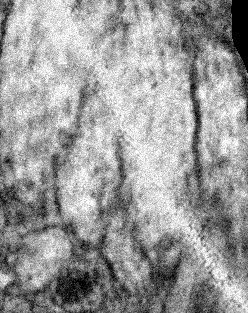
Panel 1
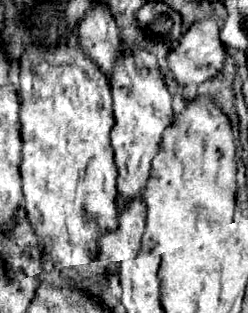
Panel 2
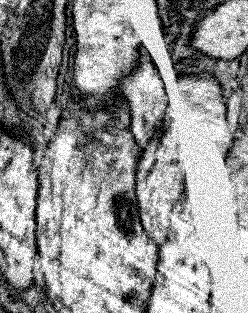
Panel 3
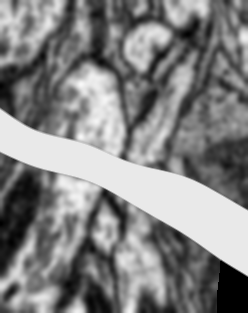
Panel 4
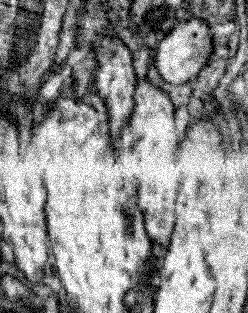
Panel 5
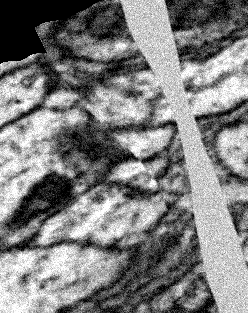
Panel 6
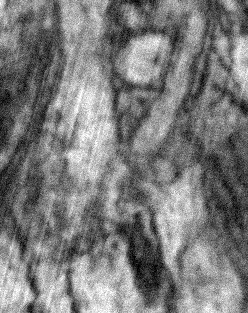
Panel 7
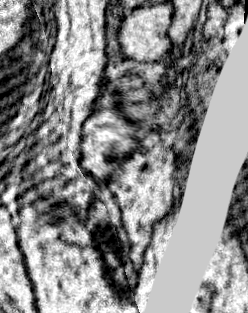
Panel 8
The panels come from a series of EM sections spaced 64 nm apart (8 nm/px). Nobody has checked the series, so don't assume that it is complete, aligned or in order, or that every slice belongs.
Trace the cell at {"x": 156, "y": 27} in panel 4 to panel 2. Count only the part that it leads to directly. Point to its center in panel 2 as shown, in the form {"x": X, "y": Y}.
{"x": 197, "y": 58}

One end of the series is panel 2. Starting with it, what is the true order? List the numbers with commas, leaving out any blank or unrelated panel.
2, 1, 5, 3, 6, 8, 7, 4

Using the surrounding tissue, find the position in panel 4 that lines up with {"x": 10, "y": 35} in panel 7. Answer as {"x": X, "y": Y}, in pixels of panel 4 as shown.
{"x": 31, "y": 2}

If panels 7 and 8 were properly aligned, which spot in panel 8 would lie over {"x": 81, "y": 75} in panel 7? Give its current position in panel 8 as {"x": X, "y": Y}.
{"x": 74, "y": 46}

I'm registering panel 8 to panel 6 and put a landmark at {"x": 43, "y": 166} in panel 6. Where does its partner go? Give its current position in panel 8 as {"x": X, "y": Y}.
{"x": 75, "y": 227}

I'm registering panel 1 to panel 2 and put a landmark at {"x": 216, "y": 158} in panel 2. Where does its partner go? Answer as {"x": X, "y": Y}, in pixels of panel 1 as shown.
{"x": 12, "y": 156}

